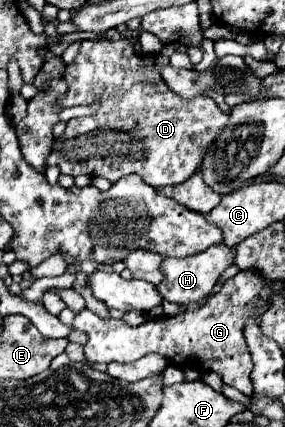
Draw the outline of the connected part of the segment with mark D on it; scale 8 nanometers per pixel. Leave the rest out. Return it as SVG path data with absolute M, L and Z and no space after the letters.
M82 41L72 65L66 65L64 79L68 91L58 99L62 108L80 103L90 105L100 97L100 109L92 117L70 119L62 137L56 137L46 167L60 167L60 173L78 177L104 177L116 183L120 177L136 173L152 187L178 185L200 165L206 147L224 131L228 115L210 97L180 99L160 77L160 67L168 63L162 55L136 55L134 45L118 41Z

